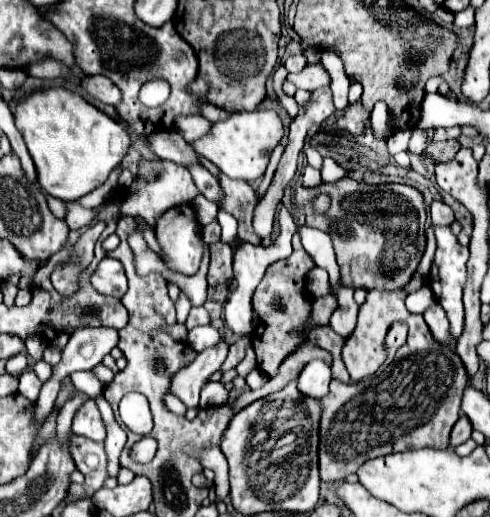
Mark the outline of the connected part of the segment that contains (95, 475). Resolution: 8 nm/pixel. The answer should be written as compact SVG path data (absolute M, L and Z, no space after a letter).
M73 436L71 440L71 454L77 464L77 468L85 476L83 486L69 486L67 500L75 498L91 498L95 490L103 486L103 482L109 478L107 474L107 454L103 448L103 442L93 442L83 436Z

